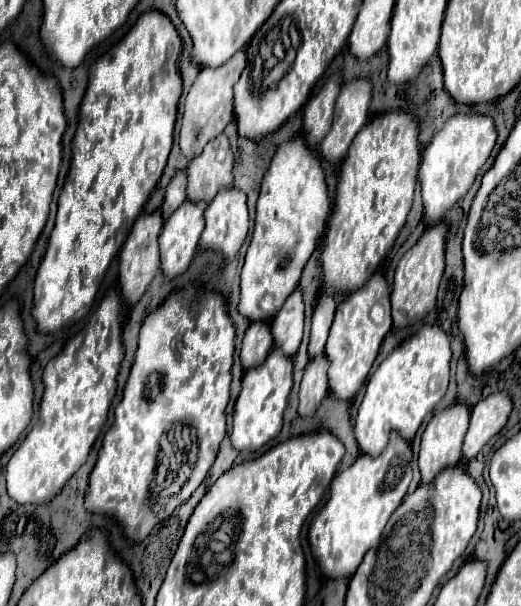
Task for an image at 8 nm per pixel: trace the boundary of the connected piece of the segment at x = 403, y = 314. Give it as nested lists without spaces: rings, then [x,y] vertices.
[[[437,223],[431,225],[421,239],[401,257],[395,277],[393,277],[393,291],[391,291],[391,307],[393,307],[393,329],[407,327],[419,319],[423,319],[433,307],[439,291],[439,283],[445,269],[445,237],[447,225]]]

